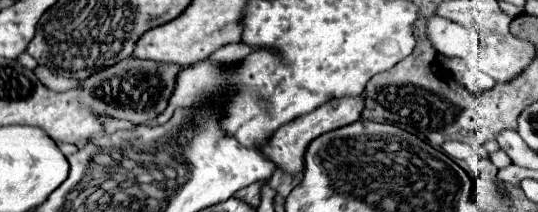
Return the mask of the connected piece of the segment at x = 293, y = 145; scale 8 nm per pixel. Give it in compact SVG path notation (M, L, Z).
M360 94L358 98L336 98L332 102L326 102L324 106L296 118L296 122L288 122L288 126L280 126L276 134L270 138L270 142L264 146L264 154L282 170L286 172L302 172L304 166L304 152L308 144L318 138L324 132L330 132L334 128L342 128L346 124L352 124L360 120L360 110L364 110L364 96Z

